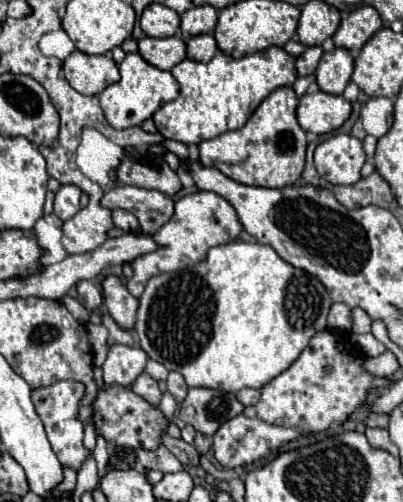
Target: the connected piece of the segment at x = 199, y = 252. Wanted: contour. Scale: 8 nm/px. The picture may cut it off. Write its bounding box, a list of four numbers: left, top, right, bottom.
[129,191,241,297]

